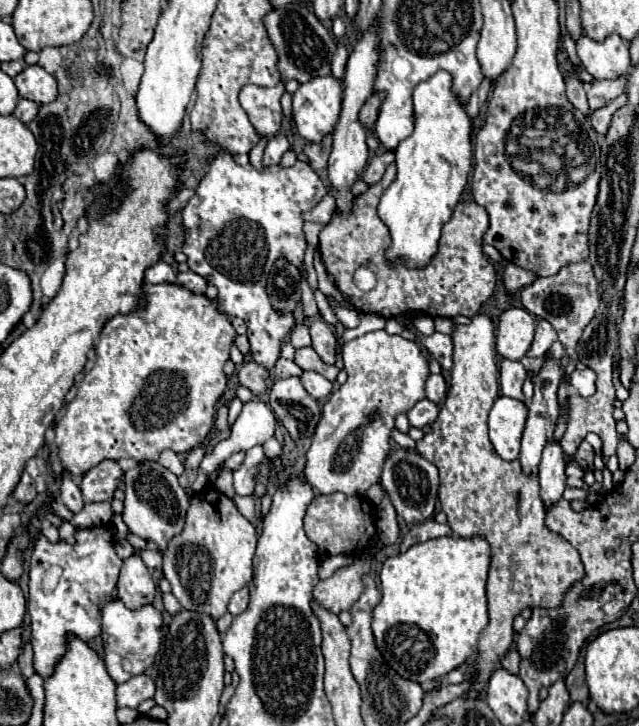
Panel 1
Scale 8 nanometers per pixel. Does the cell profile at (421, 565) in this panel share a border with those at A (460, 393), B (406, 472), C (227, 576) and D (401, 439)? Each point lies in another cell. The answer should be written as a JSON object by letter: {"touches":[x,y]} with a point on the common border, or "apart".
{"A":{"touches":[486,581]},"B":"apart","C":"apart","D":"apart"}

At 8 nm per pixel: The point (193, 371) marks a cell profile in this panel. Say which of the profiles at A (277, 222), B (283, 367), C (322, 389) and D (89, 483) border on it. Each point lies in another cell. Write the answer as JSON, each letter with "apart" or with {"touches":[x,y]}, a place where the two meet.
{"A":{"touches":[222,310]},"B":"apart","C":"apart","D":{"touches":[96,464]}}

